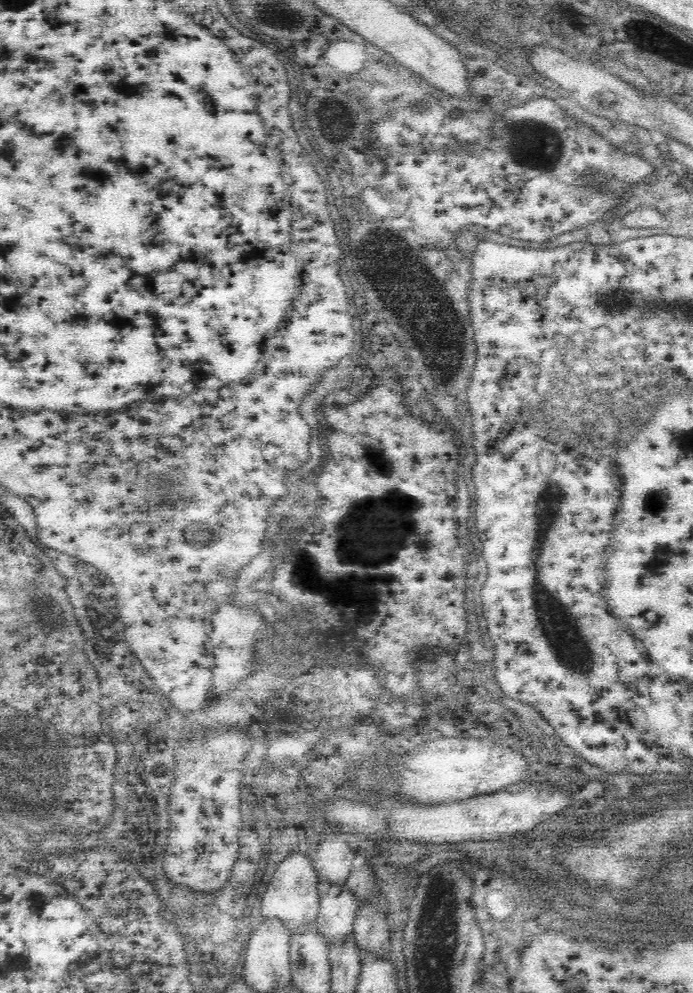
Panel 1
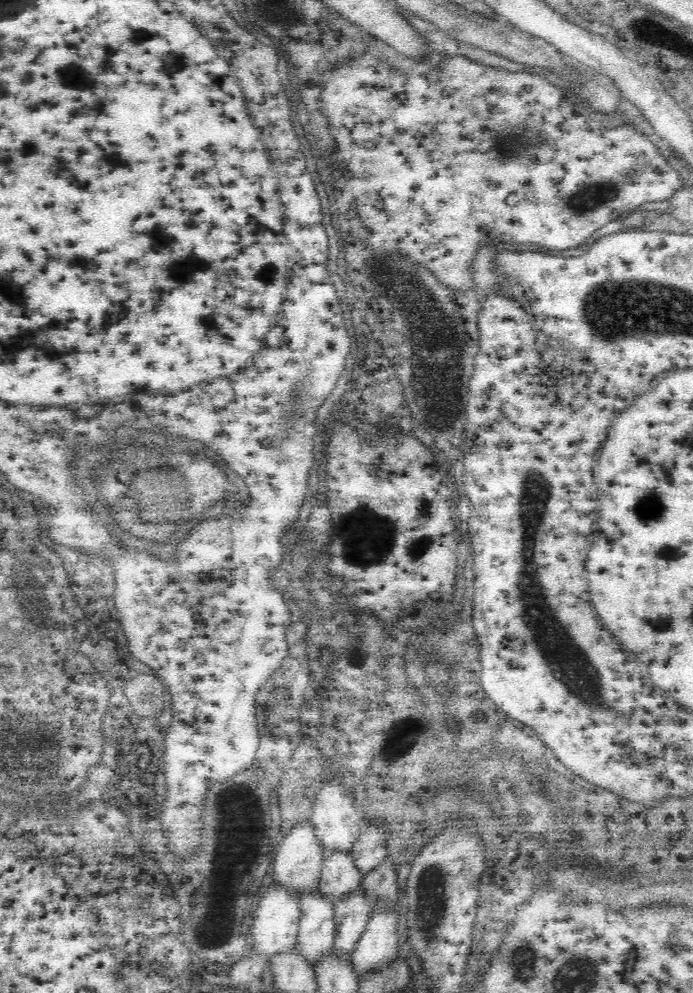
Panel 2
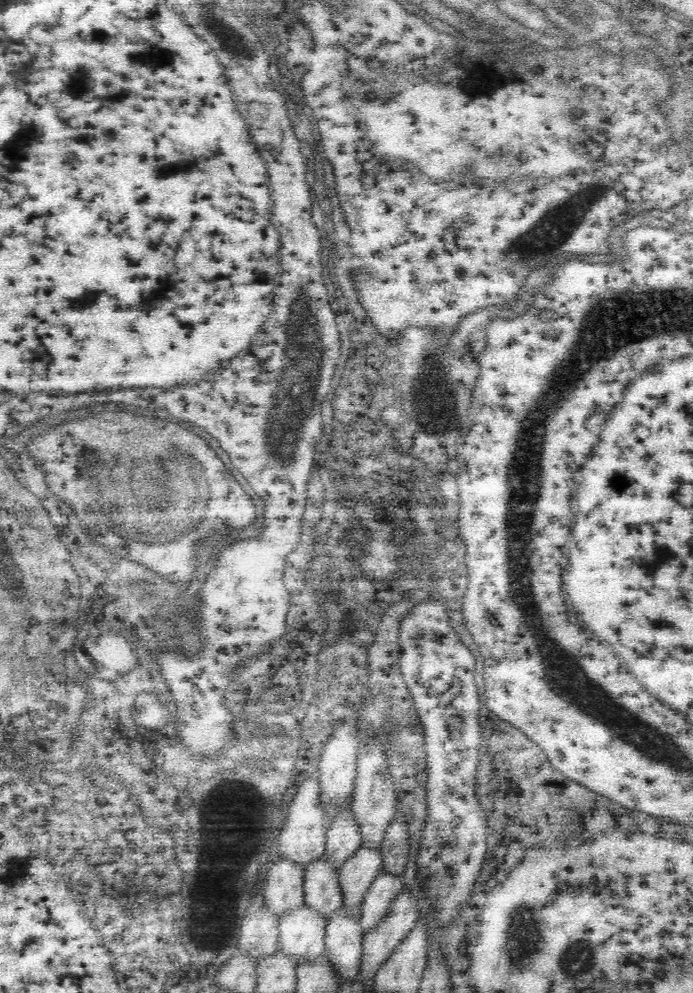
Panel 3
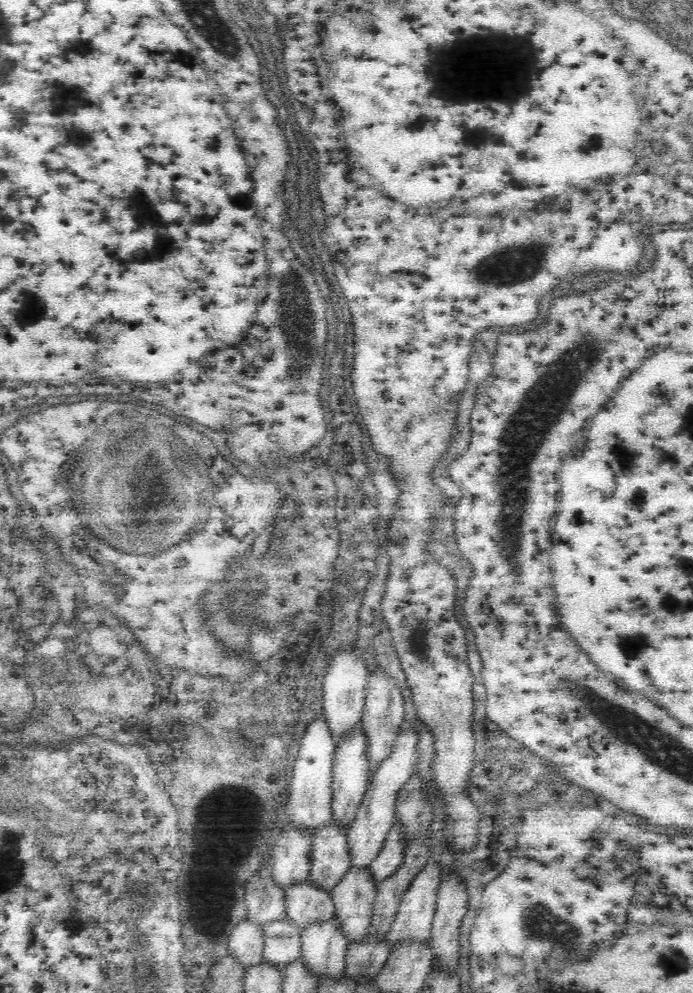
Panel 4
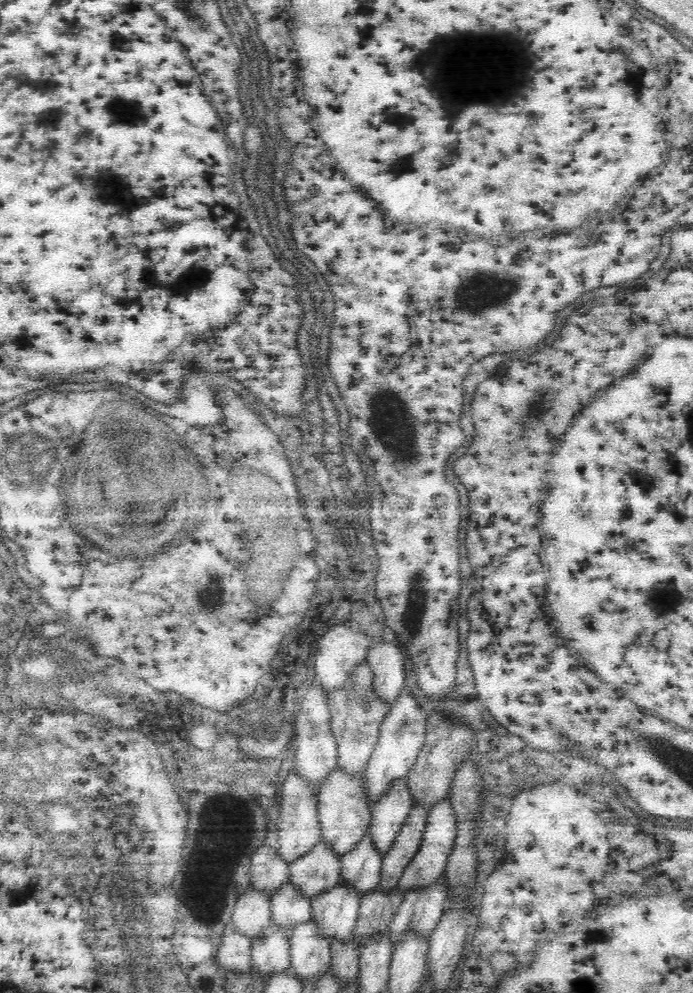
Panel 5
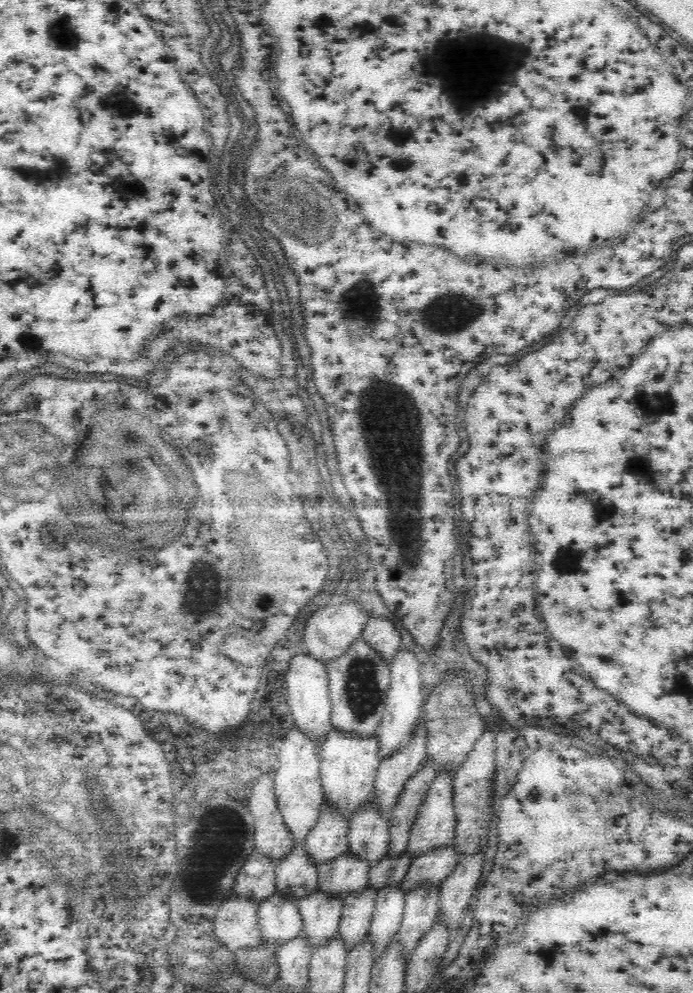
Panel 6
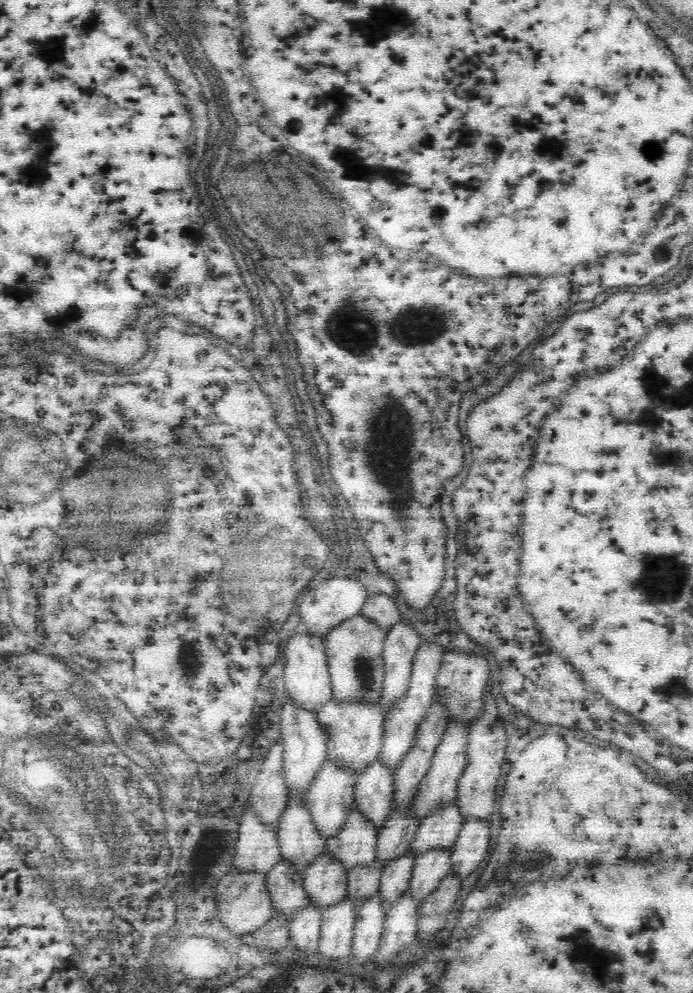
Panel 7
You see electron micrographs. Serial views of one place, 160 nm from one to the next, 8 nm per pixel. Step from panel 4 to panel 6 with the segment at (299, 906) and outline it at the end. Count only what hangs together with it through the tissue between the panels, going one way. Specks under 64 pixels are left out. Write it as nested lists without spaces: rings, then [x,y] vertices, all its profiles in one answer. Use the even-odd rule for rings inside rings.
[[[322,805],[316,826],[303,842],[304,853],[314,863],[316,872],[322,865],[327,865],[346,854],[348,848],[346,830],[348,830],[346,821],[332,813],[328,805]]]

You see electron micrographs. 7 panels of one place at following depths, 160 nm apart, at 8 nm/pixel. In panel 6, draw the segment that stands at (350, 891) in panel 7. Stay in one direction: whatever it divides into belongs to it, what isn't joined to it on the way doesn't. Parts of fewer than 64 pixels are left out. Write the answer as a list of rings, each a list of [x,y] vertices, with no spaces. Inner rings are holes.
[[[368,886],[359,893],[352,893],[343,898],[337,934],[342,939],[346,954],[366,939],[375,902],[374,889]]]

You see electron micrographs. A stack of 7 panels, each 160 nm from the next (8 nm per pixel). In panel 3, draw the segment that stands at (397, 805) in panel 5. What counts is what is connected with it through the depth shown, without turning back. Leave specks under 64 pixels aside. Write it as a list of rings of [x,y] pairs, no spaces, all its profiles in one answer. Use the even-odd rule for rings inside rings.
[[[380,871],[374,882],[371,882],[360,914],[362,942],[389,915],[397,896],[404,891],[404,886],[401,876],[396,877],[384,871]]]

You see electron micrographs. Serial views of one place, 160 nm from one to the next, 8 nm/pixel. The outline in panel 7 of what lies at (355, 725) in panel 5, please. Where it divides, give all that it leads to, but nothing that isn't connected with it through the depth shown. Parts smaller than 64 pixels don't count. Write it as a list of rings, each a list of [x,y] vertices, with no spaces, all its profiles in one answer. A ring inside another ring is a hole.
[[[362,613],[334,627],[325,643],[332,699],[340,703],[362,703],[375,705],[380,703],[384,682],[384,633],[376,623],[364,617]]]

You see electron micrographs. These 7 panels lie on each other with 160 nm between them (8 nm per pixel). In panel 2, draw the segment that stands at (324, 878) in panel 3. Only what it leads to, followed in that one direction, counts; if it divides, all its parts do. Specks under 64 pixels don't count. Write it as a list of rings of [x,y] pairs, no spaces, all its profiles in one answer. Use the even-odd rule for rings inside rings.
[[[320,891],[304,893],[299,903],[301,916],[295,948],[315,969],[333,950],[334,907]]]

